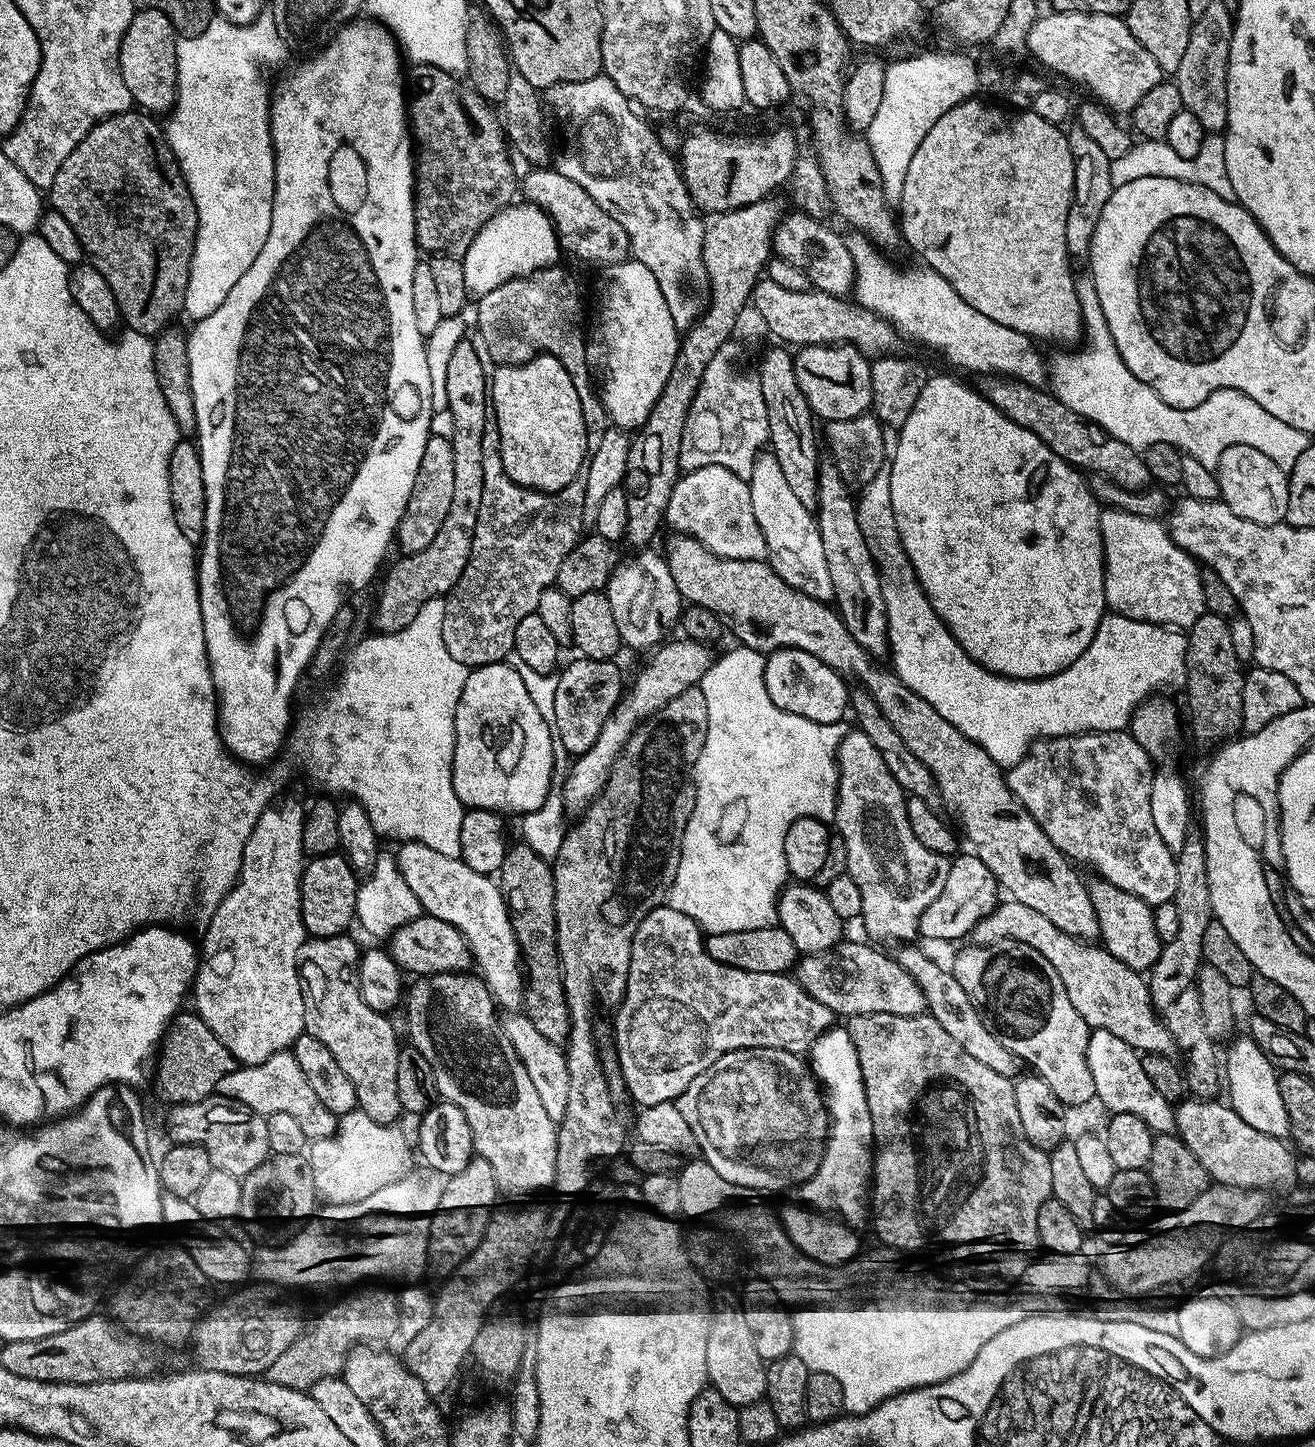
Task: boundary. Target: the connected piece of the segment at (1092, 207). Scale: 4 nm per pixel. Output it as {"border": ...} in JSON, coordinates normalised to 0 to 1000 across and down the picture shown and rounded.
{"border":[[[821,86],[815,86],[814,90],[811,89],[811,93],[812,95],[812,100],[814,101],[814,106],[817,111],[817,129],[817,134],[814,138],[813,138],[811,153],[811,153],[811,169],[813,178],[818,180],[827,179],[827,174],[830,171],[832,159],[834,158],[835,151],[837,149],[838,145],[841,142],[841,140],[844,138],[844,135],[846,133],[847,128],[846,127],[844,119],[844,109],[842,106],[839,106],[836,102],[835,98],[833,98],[832,95],[829,93],[826,93]]]}

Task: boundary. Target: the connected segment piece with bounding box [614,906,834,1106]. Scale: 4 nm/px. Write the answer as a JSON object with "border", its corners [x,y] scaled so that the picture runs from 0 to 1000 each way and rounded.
{"border":[[[510,626],[498,628],[494,632],[491,632],[491,634],[488,634],[488,637],[482,645],[481,659],[479,659],[479,670],[476,676],[476,684],[474,691],[470,695],[470,699],[471,700],[468,702],[467,724],[468,729],[471,731],[471,742],[475,743],[477,757],[481,757],[484,760],[484,764],[487,764],[497,764],[500,762],[506,762],[507,760],[513,761],[522,753],[522,751],[525,751],[525,748],[528,748],[528,745],[534,744],[538,738],[544,737],[546,731],[549,731],[556,727],[560,727],[563,724],[594,724],[606,728],[614,728],[617,725],[617,721],[626,716],[634,708],[633,699],[628,695],[625,695],[625,692],[622,692],[622,690],[616,690],[616,687],[613,687],[611,681],[602,674],[595,672],[592,673],[573,673],[567,670],[561,670],[558,668],[552,668],[549,665],[540,662],[537,647],[532,639],[528,634],[513,629]]]}

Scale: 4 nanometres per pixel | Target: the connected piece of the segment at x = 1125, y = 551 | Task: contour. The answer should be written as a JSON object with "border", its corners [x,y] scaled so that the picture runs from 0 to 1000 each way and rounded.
{"border":[[[840,350],[837,355],[837,368],[840,375],[840,416],[843,424],[865,430],[884,431],[903,435],[917,422],[914,411],[913,390],[884,365],[881,359],[866,357],[852,351]]]}

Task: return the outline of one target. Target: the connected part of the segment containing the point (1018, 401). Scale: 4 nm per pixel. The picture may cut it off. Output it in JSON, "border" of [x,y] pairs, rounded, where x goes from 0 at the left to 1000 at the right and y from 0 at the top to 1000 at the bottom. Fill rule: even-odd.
{"border":[[[754,261],[748,272],[757,282],[762,283],[774,294],[789,301],[806,317],[815,323],[833,326],[842,332],[856,338],[869,338],[873,333],[869,317],[852,304],[848,304],[830,291],[814,283],[805,276],[791,269],[770,261]]]}

